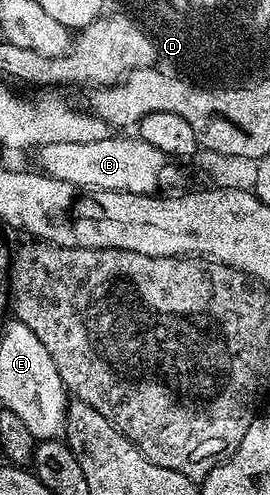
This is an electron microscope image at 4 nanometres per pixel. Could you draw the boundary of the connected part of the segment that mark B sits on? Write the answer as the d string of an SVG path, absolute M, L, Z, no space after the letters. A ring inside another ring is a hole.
M109 137L102 141L58 141L46 143L39 148L39 170L45 175L58 181L66 181L77 189L91 189L94 191L117 191L118 193L138 193L139 195L157 194L172 178L176 171L172 168L173 160L162 149L154 149L145 139L133 137L133 139L115 139Z

